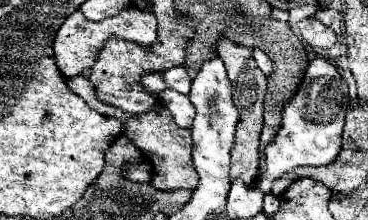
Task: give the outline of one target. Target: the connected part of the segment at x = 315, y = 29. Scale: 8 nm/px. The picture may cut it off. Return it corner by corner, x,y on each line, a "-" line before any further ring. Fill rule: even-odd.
306,18
298,24
300,34
304,38
306,44
310,44
312,48
330,48
336,42
336,34
330,26
324,26
322,22
318,22
316,18

